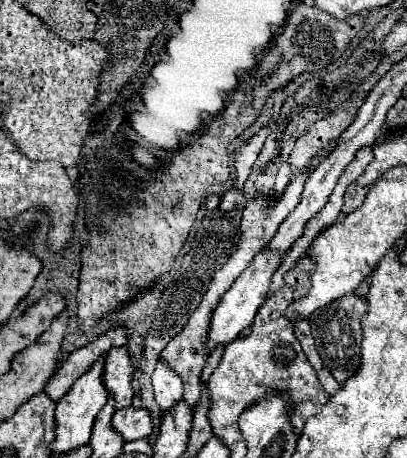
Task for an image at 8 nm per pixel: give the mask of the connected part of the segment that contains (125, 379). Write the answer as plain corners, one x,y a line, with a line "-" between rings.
128,345
108,351
106,365
104,365
104,385
114,395
116,409
132,405
132,397
134,397
132,377
134,377
134,373
136,373
136,367
132,363

